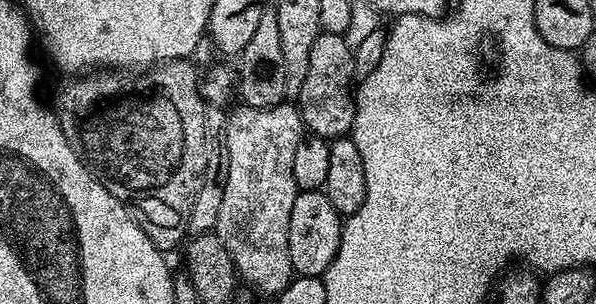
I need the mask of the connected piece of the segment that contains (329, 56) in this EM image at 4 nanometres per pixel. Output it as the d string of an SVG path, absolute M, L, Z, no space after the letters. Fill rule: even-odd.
M320 31L317 42L313 42L313 50L309 50L309 71L305 74L305 82L301 82L301 90L297 97L297 107L303 117L303 127L312 136L320 136L328 142L346 137L355 125L355 92L354 54L343 36L332 32Z

